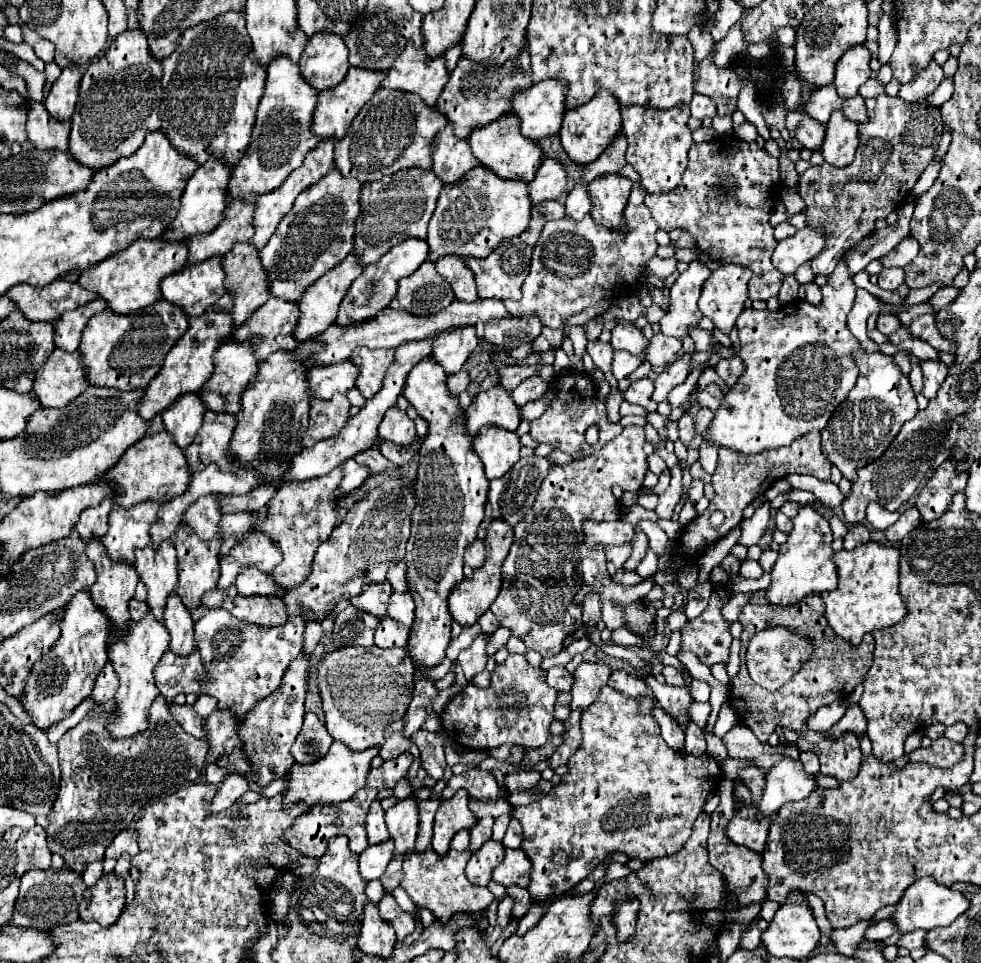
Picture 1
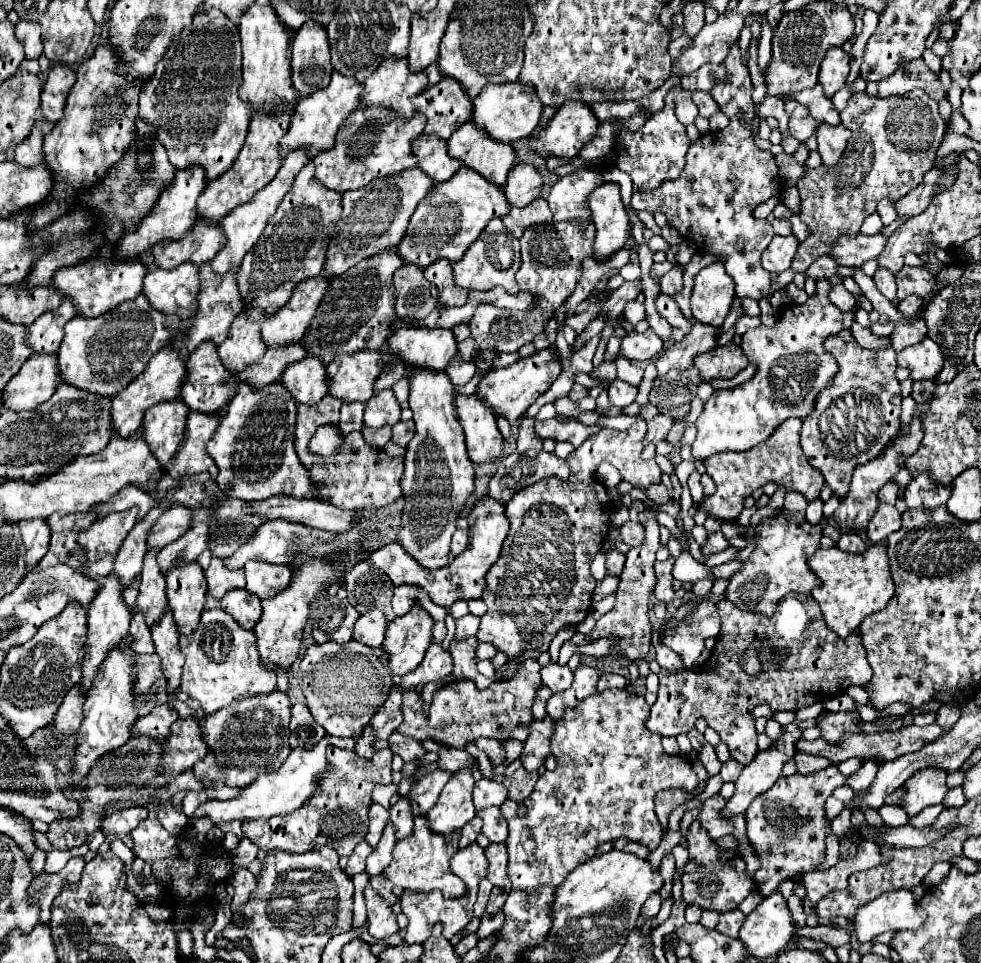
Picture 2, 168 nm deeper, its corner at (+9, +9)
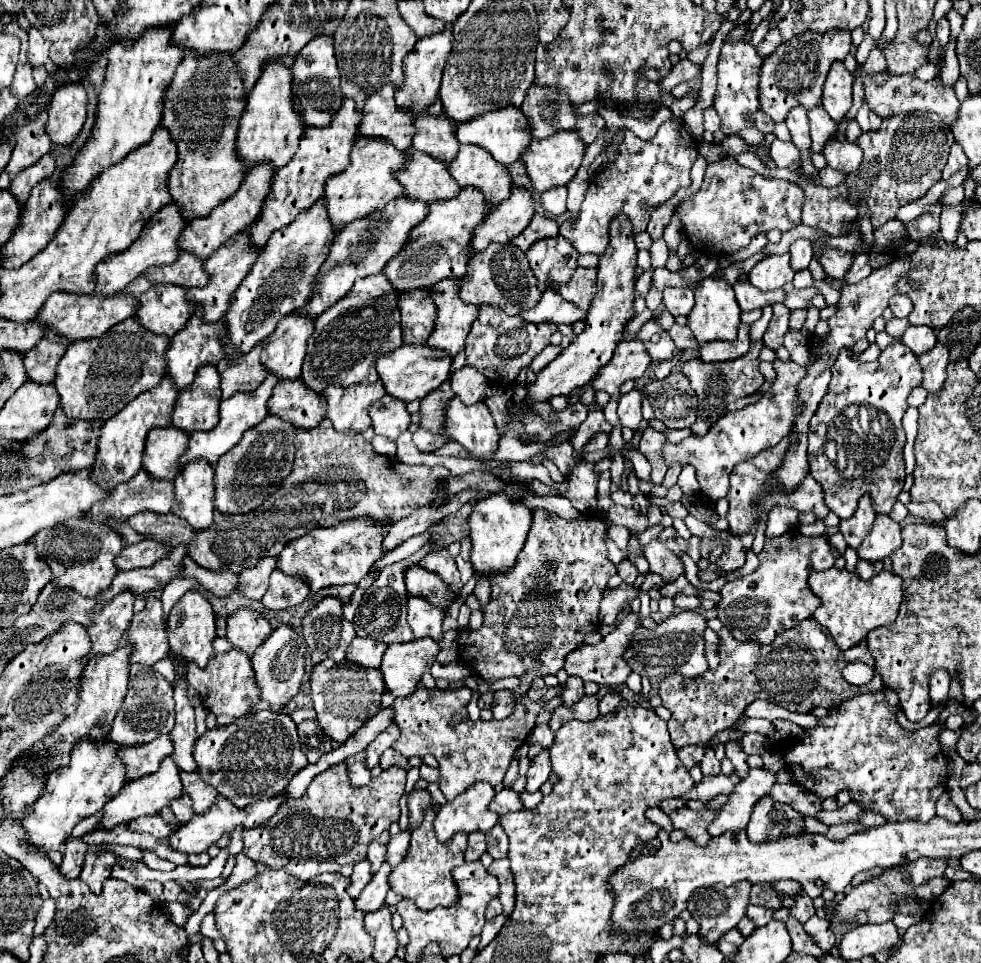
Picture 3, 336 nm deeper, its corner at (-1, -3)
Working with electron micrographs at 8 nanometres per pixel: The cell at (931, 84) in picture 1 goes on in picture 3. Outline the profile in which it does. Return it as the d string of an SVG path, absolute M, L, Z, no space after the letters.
M863 68L859 70L863 82L865 82L865 98L869 102L869 110L873 110L875 114L879 114L881 118L889 118L889 116L897 116L897 114L909 114L915 110L923 110L923 112L935 112L939 114L939 118L945 124L953 124L955 116L959 114L959 100L955 96L953 88L943 86L943 82L939 78L935 80L919 80L913 74L907 76L891 76L887 72L875 74L875 76L867 76L863 72Z

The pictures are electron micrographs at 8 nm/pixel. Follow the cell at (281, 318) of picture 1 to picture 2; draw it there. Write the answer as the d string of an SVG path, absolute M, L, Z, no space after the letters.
M241 312L233 320L225 342L217 346L217 352L229 372L241 372L241 368L249 366L253 360L259 360L267 348L261 344L259 326L251 326L249 316Z

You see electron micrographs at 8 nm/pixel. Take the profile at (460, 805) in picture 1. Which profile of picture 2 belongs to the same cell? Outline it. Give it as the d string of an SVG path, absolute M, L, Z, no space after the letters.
M461 768L449 778L437 804L427 812L427 820L433 832L449 836L449 832L463 828L475 818L475 806L471 800L473 784L475 780L469 768Z

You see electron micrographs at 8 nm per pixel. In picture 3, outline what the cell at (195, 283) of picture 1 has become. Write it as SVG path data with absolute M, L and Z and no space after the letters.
M155 284L139 296L139 322L155 332L173 336L177 334L195 312L195 304L187 300L187 288L175 288L173 284Z

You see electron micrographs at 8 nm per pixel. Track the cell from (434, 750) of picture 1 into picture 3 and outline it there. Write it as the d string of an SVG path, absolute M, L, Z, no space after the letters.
M389 748L389 750L381 756L381 766L383 766L383 768L389 768L389 766L393 766L393 764L401 766L403 770L409 768L409 760L407 760L405 756L401 756L399 752L395 752L393 748Z

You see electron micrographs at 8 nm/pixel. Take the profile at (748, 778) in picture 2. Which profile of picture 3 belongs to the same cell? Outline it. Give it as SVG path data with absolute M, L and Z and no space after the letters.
M751 768L749 776L735 786L735 790L729 794L729 800L723 804L717 818L709 824L709 834L721 836L723 832L731 832L735 828L745 830L753 806L763 796L769 794L775 782L777 782L777 774L765 768Z

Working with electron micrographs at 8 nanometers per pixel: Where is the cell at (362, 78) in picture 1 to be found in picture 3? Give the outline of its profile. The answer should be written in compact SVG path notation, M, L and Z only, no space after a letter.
M343 98L343 104L335 112L329 126L325 126L325 128L311 128L311 126L305 128L303 140L301 140L295 156L291 158L291 164L285 164L283 168L279 168L275 172L273 182L271 182L273 192L271 192L271 196L267 196L267 200L263 204L261 218L251 228L251 244L255 248L261 250L275 230L293 222L295 216L303 208L309 208L323 194L325 180L329 176L333 176L337 172L343 172L347 168L349 154L351 154L351 148L353 148L355 138L357 138L359 120L361 120L361 112L355 108L353 100Z

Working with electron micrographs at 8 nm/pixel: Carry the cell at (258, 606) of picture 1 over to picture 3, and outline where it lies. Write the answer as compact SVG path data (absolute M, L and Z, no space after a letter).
M237 608L227 618L227 638L235 648L249 656L253 656L257 646L265 642L271 632L273 628L269 620L251 608Z

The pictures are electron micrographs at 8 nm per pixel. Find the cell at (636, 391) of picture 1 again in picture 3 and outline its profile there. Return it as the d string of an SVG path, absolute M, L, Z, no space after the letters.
M631 390L629 394L623 394L619 398L619 422L621 426L627 426L627 428L637 428L639 422L643 420L641 418L641 392L639 390Z

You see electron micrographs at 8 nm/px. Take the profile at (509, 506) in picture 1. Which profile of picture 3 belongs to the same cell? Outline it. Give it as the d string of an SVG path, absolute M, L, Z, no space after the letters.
M581 460L566 477L569 488L565 496L579 512L589 512L597 508L597 480L599 474L595 472L595 466L585 460Z

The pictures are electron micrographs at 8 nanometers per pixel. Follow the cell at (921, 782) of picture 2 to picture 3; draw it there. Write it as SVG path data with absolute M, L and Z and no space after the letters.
M881 690L875 694L855 696L841 706L835 706L827 718L821 718L817 728L807 730L809 736L791 740L783 748L783 760L791 768L795 782L805 790L815 792L821 798L837 796L841 790L851 790L853 800L863 802L871 812L883 814L891 820L919 820L927 822L935 818L935 802L947 790L947 758L941 752L937 734L943 730L943 724L927 726L915 732L903 730L895 720L895 708L899 698L891 690Z

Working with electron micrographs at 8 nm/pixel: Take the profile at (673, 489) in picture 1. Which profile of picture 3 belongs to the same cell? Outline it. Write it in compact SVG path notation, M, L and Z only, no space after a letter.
M629 612L613 632L603 636L603 640L599 644L585 644L585 646L569 652L567 658L565 658L567 674L569 676L579 676L581 680L591 680L591 682L597 682L597 684L605 684L605 686L623 684L627 680L627 676L631 674L629 664L623 660L623 652L625 652L625 648L629 648L631 636L635 636L635 632L641 626L643 626L641 616L637 612Z

